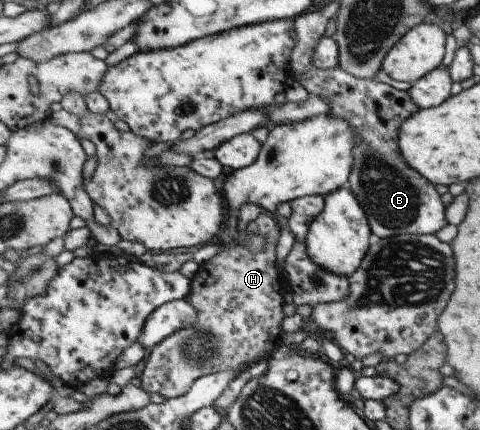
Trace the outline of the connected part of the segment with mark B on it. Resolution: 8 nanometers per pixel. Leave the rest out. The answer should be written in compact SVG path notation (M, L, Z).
M312 65L300 79L309 95L314 94L329 102L330 109L327 114L330 117L345 118L360 134L353 149L353 172L350 174L347 186L357 195L357 200L365 210L373 233L380 238L389 238L402 234L434 234L442 227L446 227L448 225L448 221L446 221L448 206L442 203L442 197L438 195L434 184L406 161L399 146L401 127L410 116L420 111L420 107L413 97L407 91L395 89L392 85L374 79L360 79L351 76L340 67L323 70Z

